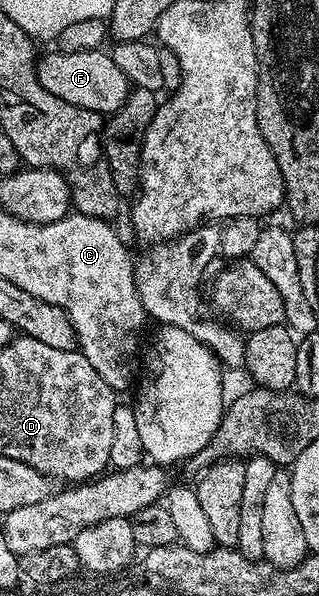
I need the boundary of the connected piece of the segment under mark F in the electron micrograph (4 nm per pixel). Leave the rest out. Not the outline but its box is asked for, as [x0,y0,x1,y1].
[36,49,131,117]

